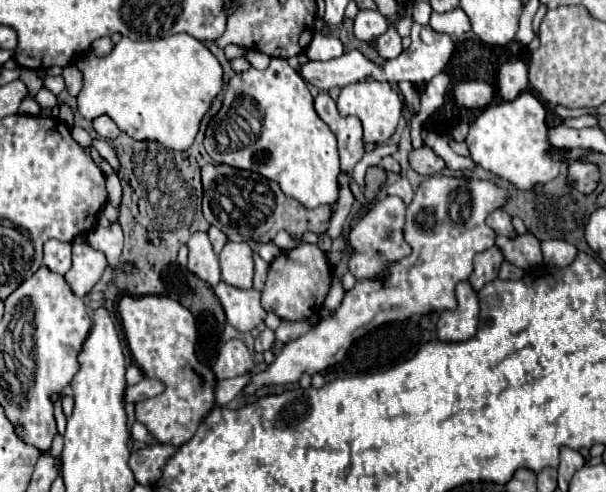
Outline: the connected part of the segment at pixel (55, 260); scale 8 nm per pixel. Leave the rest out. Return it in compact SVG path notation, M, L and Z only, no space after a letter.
M49 239L45 243L43 265L47 265L55 273L67 273L71 269L71 243Z

